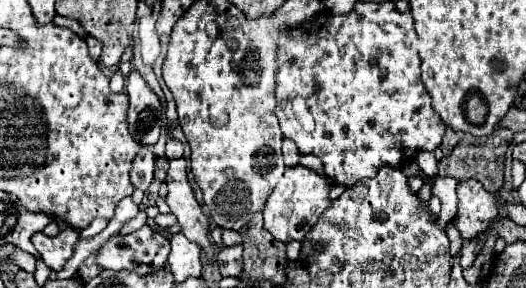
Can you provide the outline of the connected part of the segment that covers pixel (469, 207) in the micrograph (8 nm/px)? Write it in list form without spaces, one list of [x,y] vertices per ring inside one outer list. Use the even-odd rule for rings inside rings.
[[[475,179],[457,183],[457,215],[453,219],[463,239],[477,239],[497,219],[497,199]]]

